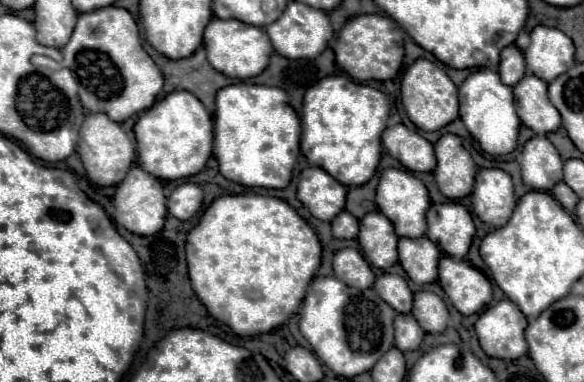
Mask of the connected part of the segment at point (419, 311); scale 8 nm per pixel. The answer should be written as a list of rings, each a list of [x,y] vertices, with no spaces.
[[[421,290],[415,294],[413,298],[413,310],[411,314],[415,316],[415,320],[419,322],[419,326],[425,332],[433,332],[439,334],[447,328],[447,320],[449,320],[449,312],[445,302],[427,290]]]

